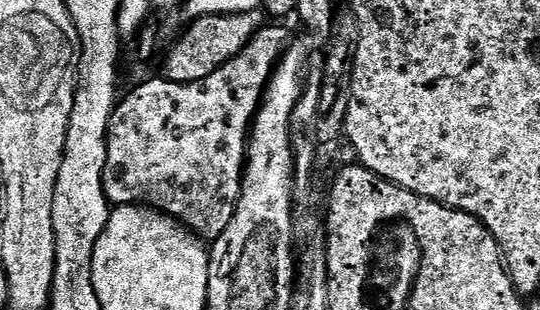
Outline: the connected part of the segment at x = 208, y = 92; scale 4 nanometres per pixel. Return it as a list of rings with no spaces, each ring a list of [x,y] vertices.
[[[264,26],[259,29],[257,35],[251,39],[249,46],[237,54],[221,70],[209,74],[209,78],[201,78],[201,82],[189,82],[188,84],[178,84],[172,80],[162,78],[150,78],[143,85],[132,87],[127,93],[128,96],[118,101],[114,112],[111,114],[109,130],[107,131],[107,161],[103,171],[103,189],[107,195],[108,201],[112,205],[120,204],[141,204],[149,208],[158,208],[160,212],[166,212],[167,215],[175,220],[180,220],[186,228],[190,228],[196,236],[207,242],[214,242],[222,234],[225,226],[235,213],[235,207],[239,201],[239,188],[243,184],[243,165],[247,158],[247,141],[249,133],[253,127],[255,114],[259,110],[259,103],[263,100],[263,91],[267,88],[267,83],[271,81],[271,75],[275,73],[275,66],[279,63],[279,57],[287,50],[289,35],[283,28],[270,28]]]

